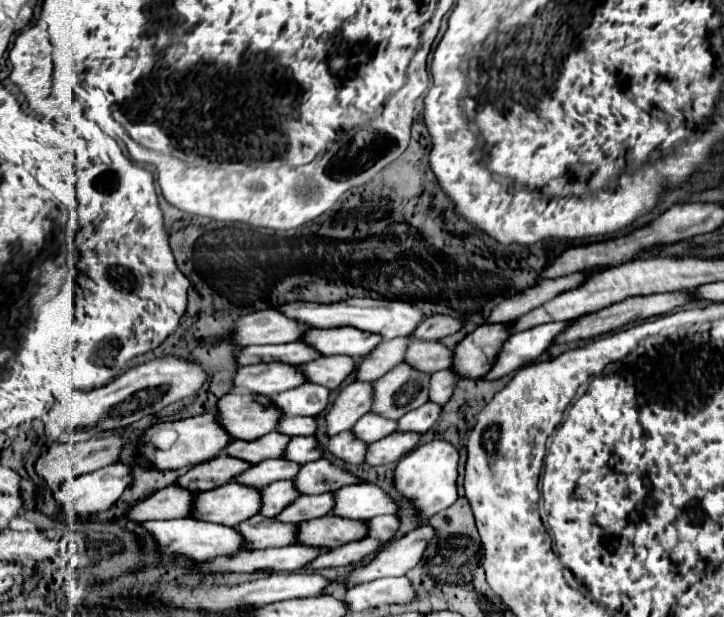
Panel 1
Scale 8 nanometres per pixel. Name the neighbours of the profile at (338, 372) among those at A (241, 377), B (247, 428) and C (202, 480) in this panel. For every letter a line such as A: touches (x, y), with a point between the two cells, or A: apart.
A: touches (303, 373)
B: apart
C: apart

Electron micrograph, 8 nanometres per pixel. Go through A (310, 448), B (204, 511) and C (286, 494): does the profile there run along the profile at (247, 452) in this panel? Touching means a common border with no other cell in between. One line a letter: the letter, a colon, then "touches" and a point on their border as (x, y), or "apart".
A: touches (286, 447)
B: apart
C: apart

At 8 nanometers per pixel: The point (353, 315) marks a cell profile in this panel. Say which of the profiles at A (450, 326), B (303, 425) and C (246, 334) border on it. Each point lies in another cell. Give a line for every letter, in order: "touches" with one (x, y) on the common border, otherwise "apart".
A: touches (419, 325)
B: apart
C: touches (293, 319)

